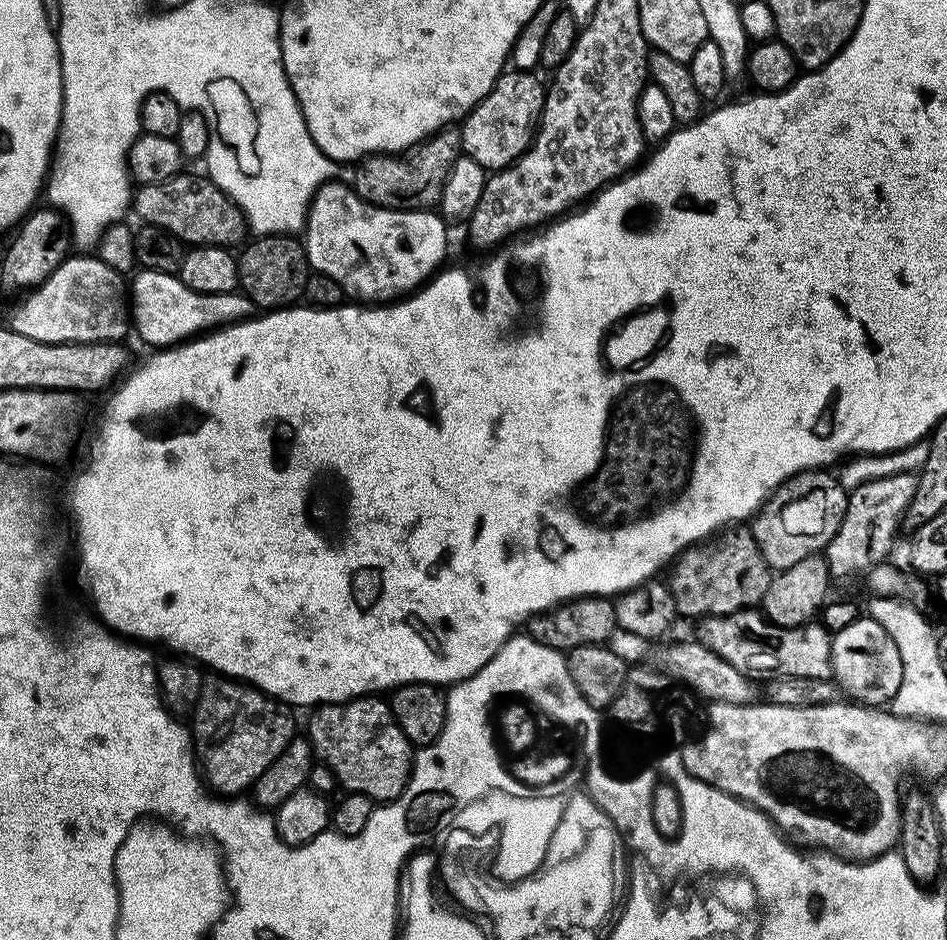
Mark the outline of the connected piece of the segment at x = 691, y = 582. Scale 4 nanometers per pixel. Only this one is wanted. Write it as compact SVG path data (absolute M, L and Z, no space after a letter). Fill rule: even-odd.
M728 526L711 538L692 544L676 557L671 568L672 577L667 577L666 583L674 594L676 611L681 617L695 618L732 616L759 605L774 575L748 526Z

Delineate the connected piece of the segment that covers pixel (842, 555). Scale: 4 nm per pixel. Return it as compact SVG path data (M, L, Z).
M896 472L893 476L880 476L877 480L868 480L856 489L848 492L846 514L842 518L842 526L834 534L826 549L826 559L832 570L833 581L860 580L863 581L869 572L873 572L879 564L885 563L892 552L892 543L896 540L896 531L901 531L905 510L916 493L917 477L908 472Z

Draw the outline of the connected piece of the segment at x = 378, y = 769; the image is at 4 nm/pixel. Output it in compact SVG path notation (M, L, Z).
M376 694L338 704L322 704L308 720L306 739L320 760L348 792L366 794L373 802L399 798L412 779L414 746L402 734L387 699Z

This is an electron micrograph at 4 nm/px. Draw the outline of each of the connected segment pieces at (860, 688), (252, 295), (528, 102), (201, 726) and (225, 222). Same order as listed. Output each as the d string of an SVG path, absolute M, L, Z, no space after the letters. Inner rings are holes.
M855 618L851 623L838 627L832 639L832 676L845 693L848 692L853 701L865 706L888 706L893 698L898 694L902 686L902 676L904 674L902 664L902 654L898 652L898 646L890 634L881 624L871 618Z
M292 234L257 235L254 240L253 244L245 243L244 253L238 256L239 291L260 310L295 305L299 301L296 299L304 296L310 275L303 243Z
M535 71L501 72L490 94L486 94L459 125L461 153L474 158L485 172L491 174L508 168L532 145L536 131L540 129L546 91L545 81L540 81L536 75Z
M219 674L205 679L201 697L190 716L190 731L207 787L224 798L239 797L247 788L249 791L256 780L262 778L262 773L270 766L270 762L274 762L274 758L278 758L278 754L286 750L289 742L297 739L296 716L292 712L295 711L283 700L245 684L243 680L233 680Z
M181 174L170 177L166 182L141 184L134 192L134 212L135 208L145 225L160 228L188 246L232 246L235 240L245 239L246 223L240 208L213 180L203 175Z

